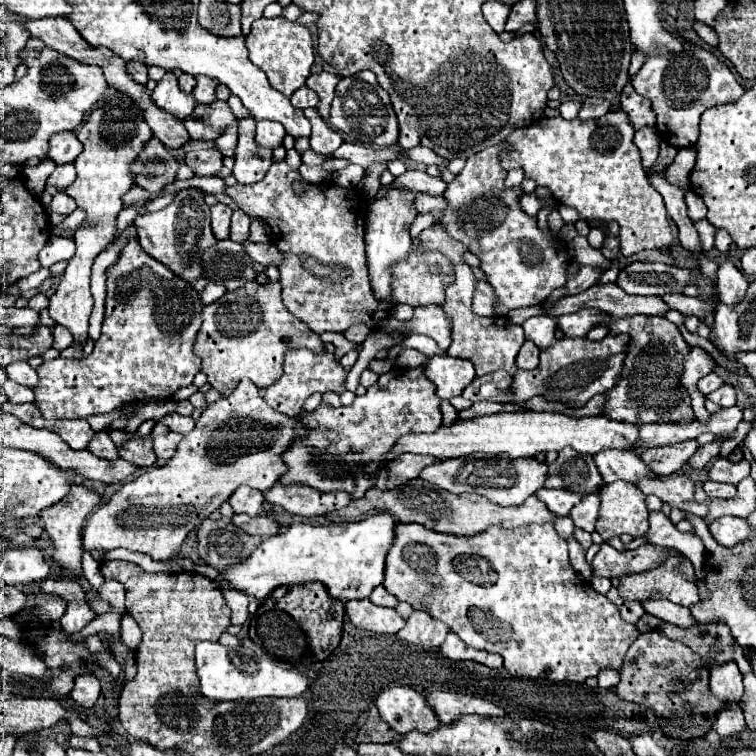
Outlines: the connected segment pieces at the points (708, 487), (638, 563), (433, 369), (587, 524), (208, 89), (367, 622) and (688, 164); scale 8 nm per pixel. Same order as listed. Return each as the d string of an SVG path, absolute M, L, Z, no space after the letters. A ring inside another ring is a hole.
M705 481L705 483L703 483L703 489L707 491L707 495L711 495L711 497L721 497L721 499L731 499L731 497L737 493L735 485L715 483L715 481Z
M603 541L591 567L593 567L593 573L599 577L623 577L629 573L651 571L651 569L663 565L669 557L675 557L677 553L679 551L675 551L671 547L661 547L661 545L651 545L651 543L647 543L635 551L619 553L607 541Z
M433 355L433 357L427 357L427 361L423 363L423 371L425 371L425 377L435 383L437 395L441 399L451 399L453 395L461 395L461 391L475 377L475 369L473 369L473 365L467 359L457 359L457 357L449 357L449 355Z
M597 493L585 495L573 509L571 509L571 519L577 527L593 533L595 531L595 523L599 517L599 497Z
M195 75L197 79L197 87L193 91L193 97L197 97L199 103L211 103L215 101L215 87L217 87L217 79L211 79L207 75Z
M369 599L347 601L345 611L349 615L349 621L355 627L367 629L367 631L373 631L373 633L393 635L405 625L405 619L395 609L377 607Z
M687 147L687 149L679 149L673 163L667 169L667 175L671 175L671 179L679 179L679 183L687 183L689 173L695 165L695 147Z

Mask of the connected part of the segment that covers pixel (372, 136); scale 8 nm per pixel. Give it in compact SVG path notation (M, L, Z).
M359 71L353 77L343 77L335 87L335 99L331 103L331 127L339 131L347 141L361 141L367 145L389 147L399 139L399 123L389 99L389 93L377 83L371 71Z

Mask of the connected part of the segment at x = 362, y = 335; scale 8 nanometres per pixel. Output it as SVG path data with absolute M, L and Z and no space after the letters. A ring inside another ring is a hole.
M352 325L349 329L343 332L343 335L347 340L362 345L370 332L370 329L367 329L365 325Z

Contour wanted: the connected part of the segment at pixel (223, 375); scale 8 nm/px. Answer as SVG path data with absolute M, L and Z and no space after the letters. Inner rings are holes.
M245 283L239 291L227 291L221 299L203 307L203 325L195 341L195 353L203 359L203 373L207 375L211 387L215 387L223 397L231 395L241 379L253 381L257 387L269 387L283 375L285 353L293 349L307 349L315 355L325 351L325 343L317 333L313 333L307 323L299 321L281 301L279 283Z

